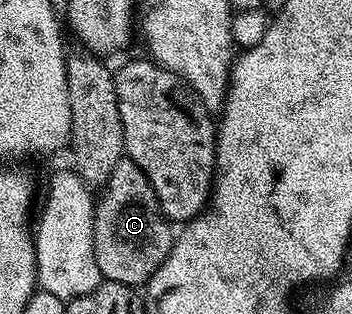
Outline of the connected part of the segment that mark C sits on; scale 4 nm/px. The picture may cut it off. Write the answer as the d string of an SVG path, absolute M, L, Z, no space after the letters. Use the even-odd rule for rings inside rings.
M129 158L119 159L114 174L101 188L102 196L97 196L94 209L96 265L100 265L103 280L135 289L150 282L150 276L166 260L176 238L170 220L158 207L156 193L149 181L139 178L138 183L133 183L122 176L138 174L138 167L131 164Z

